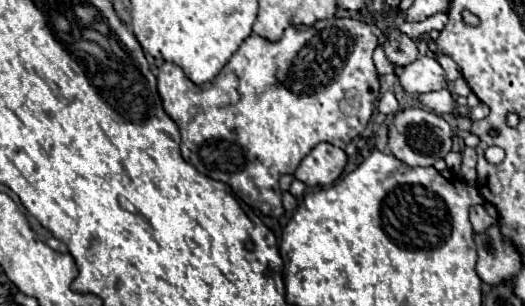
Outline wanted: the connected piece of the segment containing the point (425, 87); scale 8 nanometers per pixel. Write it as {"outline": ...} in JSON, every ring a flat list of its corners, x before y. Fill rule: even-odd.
{"outline":[[420,56,412,64,404,66,402,70,398,70,398,78,402,88,410,94,436,92,448,86,442,66,432,56]]}

